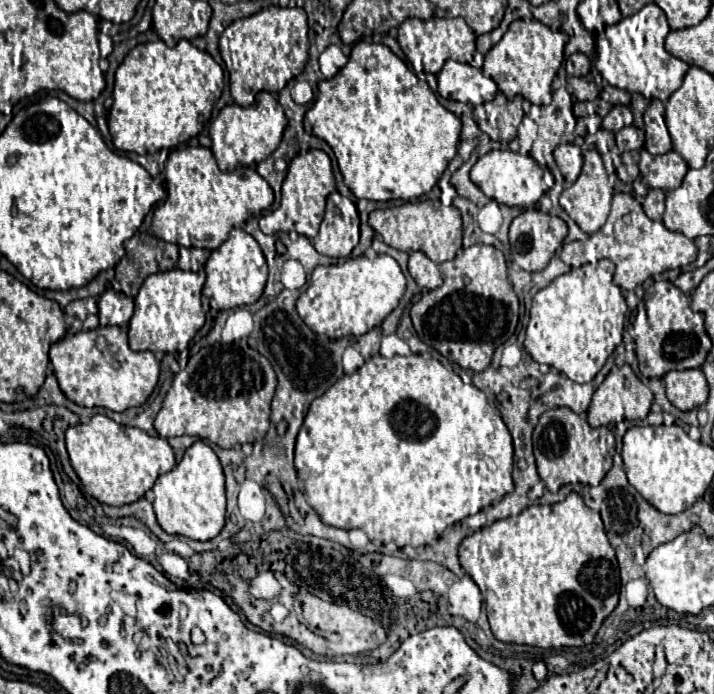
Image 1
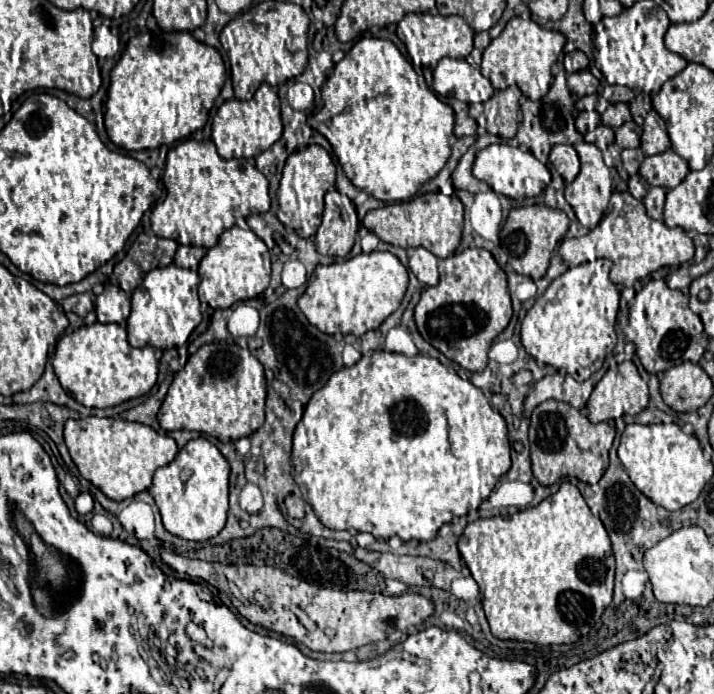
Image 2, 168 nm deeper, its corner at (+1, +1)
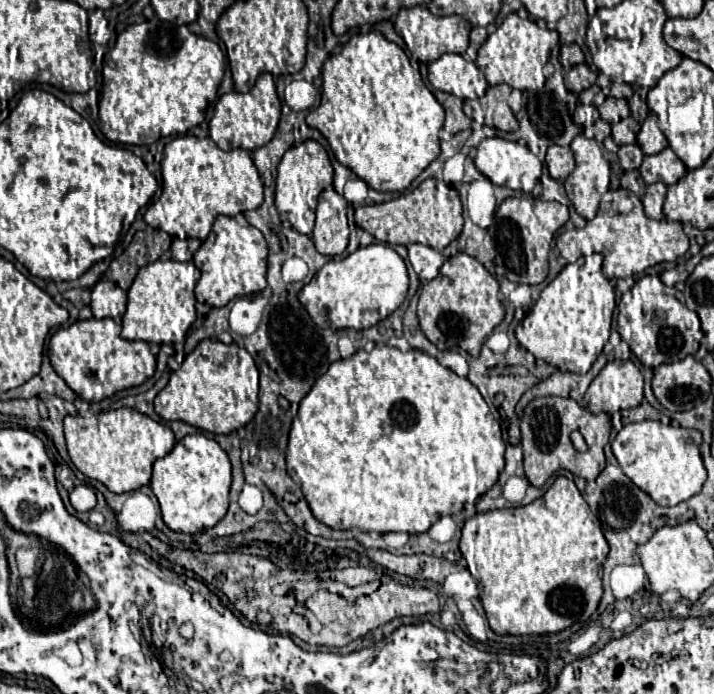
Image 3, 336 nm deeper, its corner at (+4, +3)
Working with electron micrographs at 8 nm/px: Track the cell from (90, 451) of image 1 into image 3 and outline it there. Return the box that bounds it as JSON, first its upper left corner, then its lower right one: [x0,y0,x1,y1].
[64,409,176,493]

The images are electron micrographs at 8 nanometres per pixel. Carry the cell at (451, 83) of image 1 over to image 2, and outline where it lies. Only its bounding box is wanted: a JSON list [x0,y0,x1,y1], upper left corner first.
[433,57,493,105]

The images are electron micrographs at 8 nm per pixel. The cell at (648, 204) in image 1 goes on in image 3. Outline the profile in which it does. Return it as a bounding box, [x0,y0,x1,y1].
[642,183,666,219]

